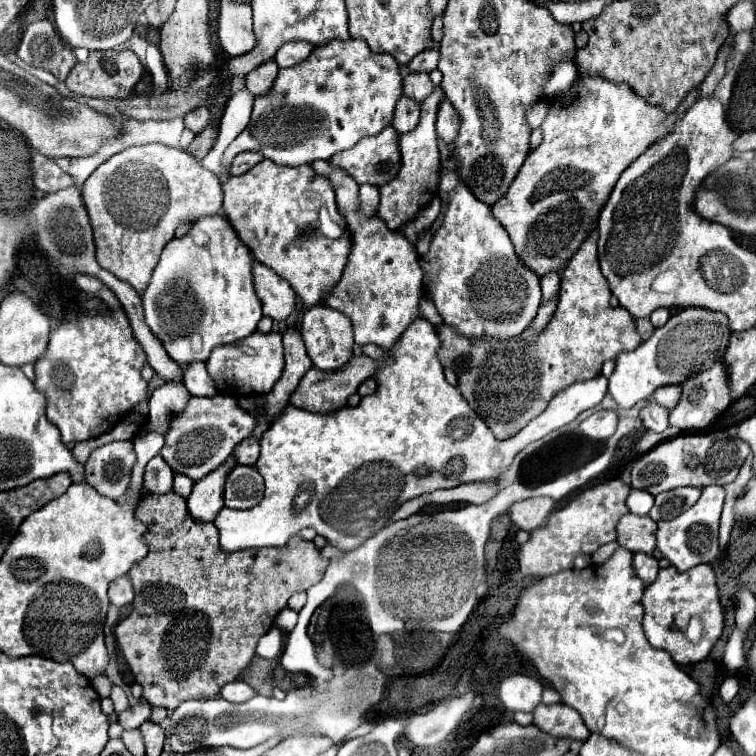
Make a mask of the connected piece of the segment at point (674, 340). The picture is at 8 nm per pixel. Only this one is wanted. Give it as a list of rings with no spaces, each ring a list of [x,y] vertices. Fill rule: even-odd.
[[[684,307],[634,351],[618,355],[616,369],[608,379],[608,393],[622,409],[630,409],[638,401],[648,399],[658,387],[684,383],[690,375],[710,369],[724,355],[726,345],[730,343],[730,335],[732,331],[724,313],[716,313],[704,307]]]

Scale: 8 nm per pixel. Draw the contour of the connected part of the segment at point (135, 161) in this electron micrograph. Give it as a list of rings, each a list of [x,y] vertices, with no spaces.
[[[148,143],[104,161],[84,181],[82,201],[94,231],[96,261],[142,293],[176,227],[222,209],[222,185],[196,159],[152,159],[152,143]]]

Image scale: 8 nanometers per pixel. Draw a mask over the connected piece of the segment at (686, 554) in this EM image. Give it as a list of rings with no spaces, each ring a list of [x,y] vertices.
[[[708,485],[702,489],[698,503],[672,521],[658,521],[658,549],[678,569],[688,571],[700,563],[710,563],[718,557],[718,519],[724,503],[724,487]]]

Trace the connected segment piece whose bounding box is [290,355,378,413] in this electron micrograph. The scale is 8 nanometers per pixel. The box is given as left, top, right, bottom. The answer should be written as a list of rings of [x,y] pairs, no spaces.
[[[360,355],[360,357],[352,357],[350,363],[346,363],[346,367],[342,371],[320,371],[320,369],[310,369],[300,385],[296,387],[296,391],[290,395],[290,405],[306,409],[306,411],[314,411],[314,413],[330,413],[336,411],[340,407],[346,405],[346,399],[356,393],[358,385],[362,381],[366,381],[368,377],[374,377],[378,373],[378,361],[374,361],[368,355]]]

